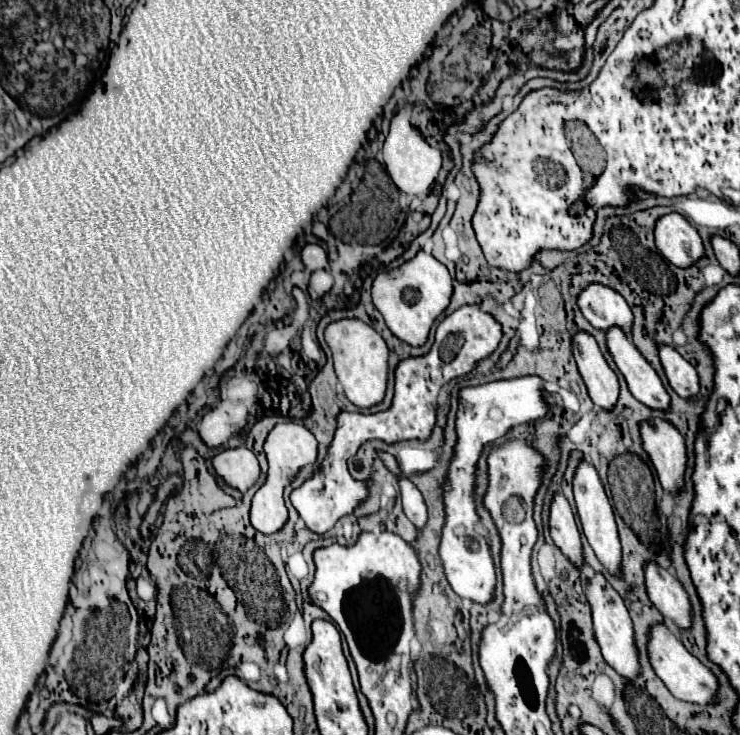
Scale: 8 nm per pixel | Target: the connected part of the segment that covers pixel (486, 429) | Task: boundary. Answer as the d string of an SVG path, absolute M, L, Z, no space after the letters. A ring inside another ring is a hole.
M523 376L513 380L495 380L475 388L461 388L459 390L459 408L455 418L455 432L457 442L453 446L453 456L447 468L447 478L441 486L443 490L443 506L445 506L445 524L441 530L441 544L439 556L443 562L445 576L457 596L463 600L473 602L489 602L493 598L495 588L495 566L489 554L487 538L475 530L479 522L475 504L473 504L473 482L475 482L475 464L483 450L483 446L491 440L497 440L507 434L509 428L533 422L543 418L549 406L543 402L541 396L541 378L537 376Z

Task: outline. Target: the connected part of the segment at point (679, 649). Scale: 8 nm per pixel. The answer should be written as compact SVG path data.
M653 624L653 632L649 632L647 654L653 670L675 698L697 704L709 704L713 700L713 694L717 690L717 678L693 654L685 650L681 640L667 628L667 624Z

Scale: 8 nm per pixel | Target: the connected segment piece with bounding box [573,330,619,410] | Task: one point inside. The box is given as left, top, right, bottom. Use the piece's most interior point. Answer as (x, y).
(601, 382)

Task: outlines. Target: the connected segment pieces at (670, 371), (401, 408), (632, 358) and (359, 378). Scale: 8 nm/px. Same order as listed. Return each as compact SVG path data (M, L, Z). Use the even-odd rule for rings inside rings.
M659 344L659 360L661 366L667 374L667 380L671 384L671 388L681 396L681 398L689 398L693 394L697 394L699 390L699 378L695 368L671 346Z
M461 306L437 326L433 348L425 356L411 356L397 364L395 396L387 410L375 414L343 410L337 414L335 436L331 446L327 448L321 470L317 470L309 480L305 480L299 488L291 492L291 504L295 506L309 530L317 534L327 532L341 516L351 514L353 508L367 496L367 484L355 482L347 468L347 462L355 456L357 448L365 440L385 440L389 444L409 438L427 440L435 424L437 394L441 386L445 386L451 378L467 374L477 360L489 356L497 348L501 334L501 326L491 314L483 312L477 306Z
M611 326L605 330L607 348L627 380L631 394L649 408L667 410L669 408L669 394L663 388L657 372L651 364L641 356L637 346L625 336L619 326Z
M343 318L337 322L331 322L325 328L325 342L329 344L333 352L333 364L335 374L339 382L343 384L345 396L361 406L369 408L383 400L385 388L387 388L387 346L385 340L363 320L359 318Z

